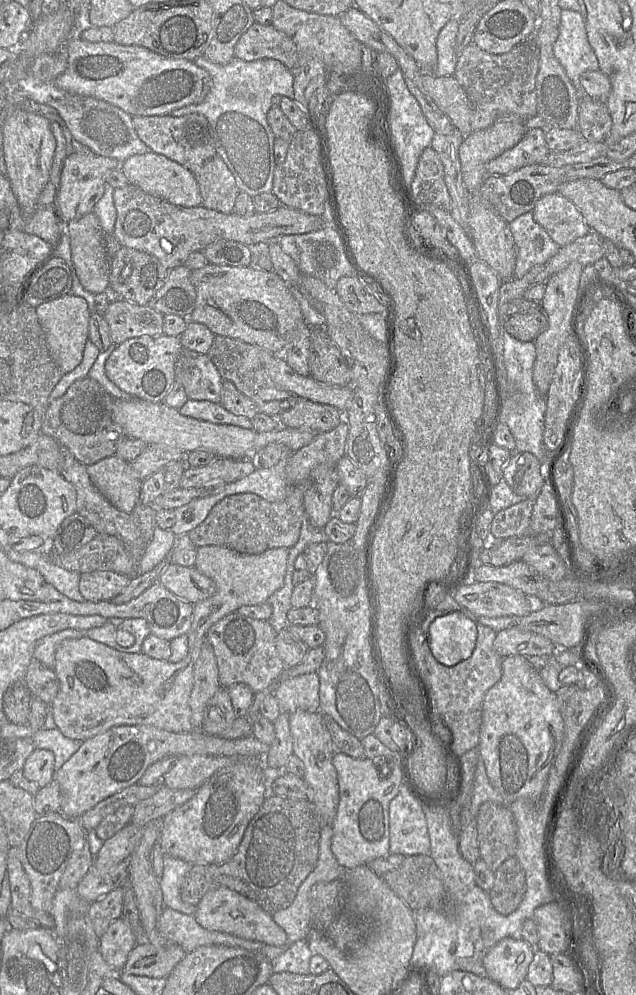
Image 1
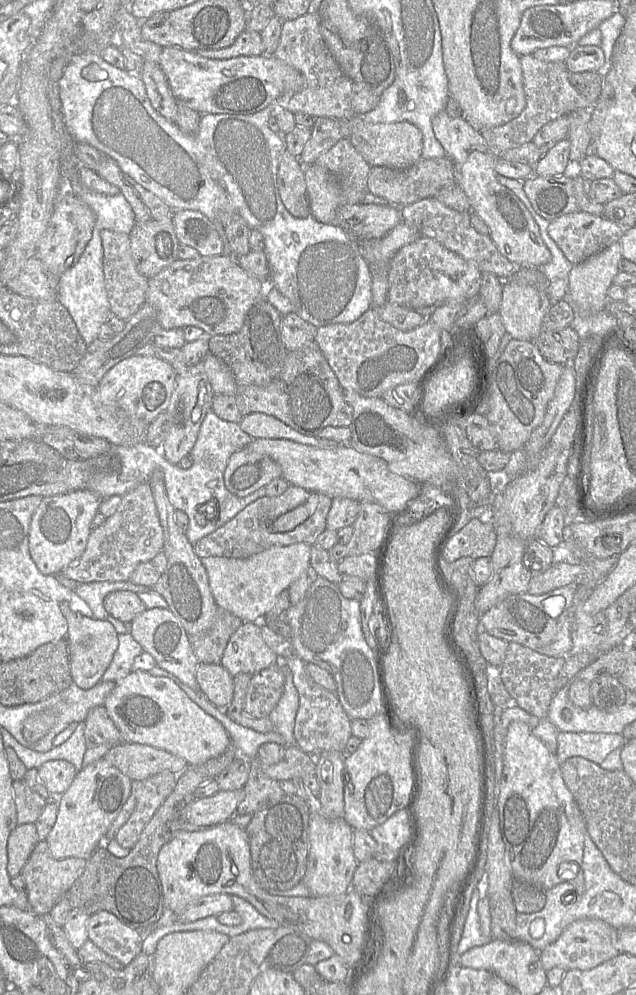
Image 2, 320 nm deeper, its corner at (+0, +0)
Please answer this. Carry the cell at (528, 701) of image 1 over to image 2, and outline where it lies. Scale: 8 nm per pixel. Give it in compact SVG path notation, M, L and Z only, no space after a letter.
M520 721L510 723L505 736L497 810L505 845L504 859L514 878L547 890L576 877L583 858L584 833L588 832L584 816L564 782L556 755Z

